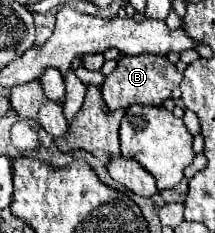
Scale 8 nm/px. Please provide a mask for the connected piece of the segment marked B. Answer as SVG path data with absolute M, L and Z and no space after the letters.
M118 54L116 62L118 66L112 70L110 76L106 76L102 84L102 96L108 110L128 108L130 104L162 104L182 82L182 76L176 66L168 62L168 58L164 58L162 54Z

